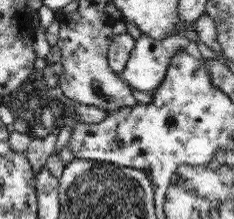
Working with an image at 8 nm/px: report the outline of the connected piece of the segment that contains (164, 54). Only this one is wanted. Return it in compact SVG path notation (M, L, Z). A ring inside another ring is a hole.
M144 35L135 40L121 77L142 92L152 92L164 78L171 54L178 47L190 44L184 36L168 36L164 40L152 40Z

